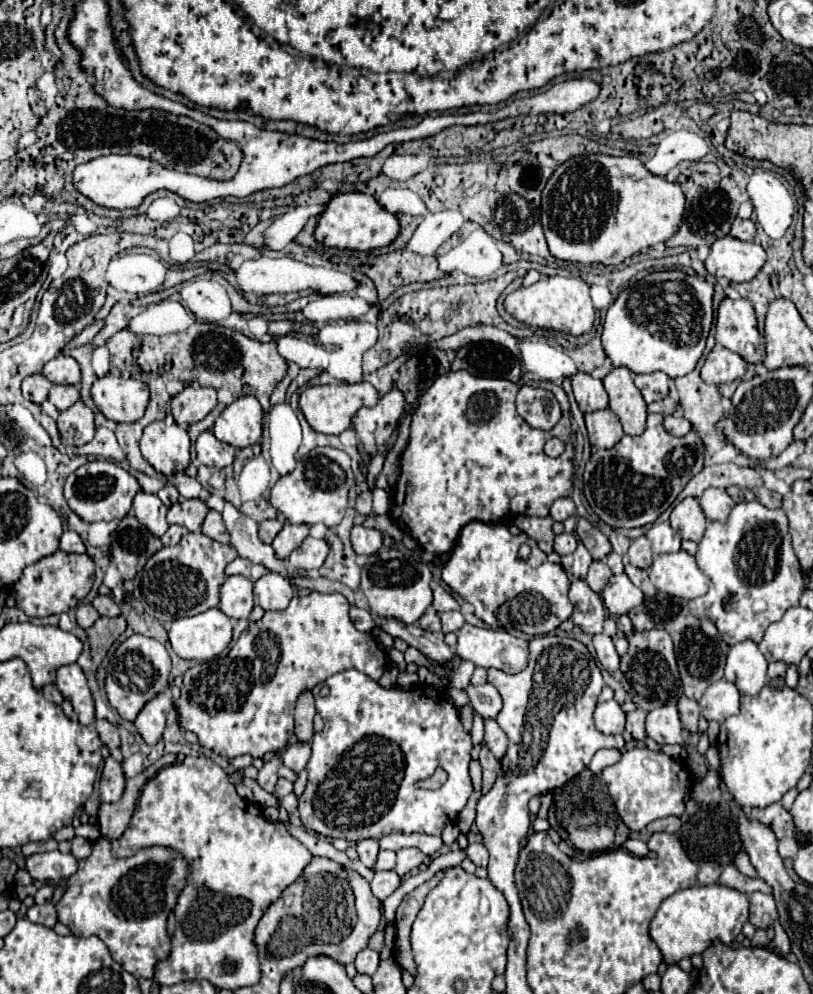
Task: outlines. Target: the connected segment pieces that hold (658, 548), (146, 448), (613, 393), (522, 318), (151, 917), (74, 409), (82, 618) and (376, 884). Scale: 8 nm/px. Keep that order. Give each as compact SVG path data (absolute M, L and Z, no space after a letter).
M670 522L654 524L646 532L646 538L650 540L654 554L670 554L670 552L680 550L680 534L676 530L672 530Z
M172 416L144 428L140 450L148 464L166 476L184 472L190 464L188 432L180 428Z
M614 368L604 380L610 396L610 410L620 418L628 436L638 436L646 428L646 402L632 382L628 368Z
M542 276L532 286L522 286L512 292L506 302L506 310L526 326L538 326L548 330L566 332L572 336L582 336L594 326L594 306L590 300L590 288L582 278L564 278L564 276Z
M98 838L92 848L92 856L78 862L78 872L72 878L60 882L34 882L30 886L19 885L16 887L16 897L22 901L27 896L34 896L42 884L64 884L66 894L56 904L58 920L66 924L74 936L98 936L110 948L112 958L136 978L152 978L156 962L170 954L166 920L186 884L188 862L174 850L162 846L144 848L124 860L116 860L110 854L110 842L106 838Z
M82 400L72 404L68 410L60 412L56 424L64 446L84 446L96 434L94 412Z
M82 602L80 606L78 606L78 610L76 610L76 620L78 620L78 626L80 628L90 628L96 620L98 620L98 612L94 610L94 606L92 604L86 604L86 602Z
M394 870L376 872L374 880L372 880L372 894L382 902L400 886L400 882L402 882L402 878Z

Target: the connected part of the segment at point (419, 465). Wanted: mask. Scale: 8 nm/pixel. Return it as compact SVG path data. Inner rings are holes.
M466 370L446 372L422 394L420 404L412 414L408 446L404 448L400 458L400 476L394 486L394 508L390 508L390 518L404 534L412 536L426 552L438 556L452 550L460 530L472 520L496 522L508 514L548 516L554 500L570 496L576 450L572 446L570 404L566 392L554 382L532 382L532 384L552 390L564 410L560 424L556 424L556 428L552 428L550 432L530 428L518 416L514 400L522 384L514 384L504 378L476 378ZM552 436L562 438L566 442L566 450L558 458L550 458L544 454L544 444Z

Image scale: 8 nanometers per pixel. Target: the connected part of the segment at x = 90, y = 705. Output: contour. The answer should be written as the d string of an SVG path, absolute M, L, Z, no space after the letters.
M66 664L58 668L56 688L62 692L66 700L72 702L80 724L88 726L94 722L94 700L88 688L86 674L78 664Z

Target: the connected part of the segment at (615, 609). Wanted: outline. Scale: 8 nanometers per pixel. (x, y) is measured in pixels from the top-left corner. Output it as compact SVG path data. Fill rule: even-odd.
M620 574L610 578L608 586L602 592L602 600L612 616L622 616L636 608L636 604L642 604L644 594L630 582L626 574Z

